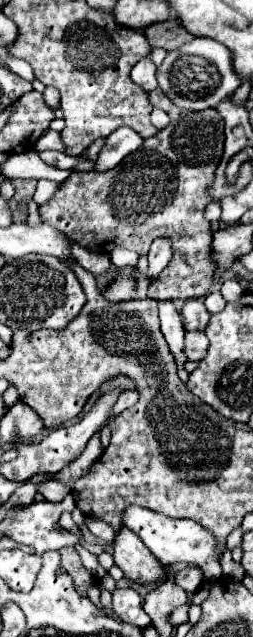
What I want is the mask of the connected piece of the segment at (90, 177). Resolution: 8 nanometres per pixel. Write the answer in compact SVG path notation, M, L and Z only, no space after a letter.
M154 89L150 99L154 107L168 113L170 125L110 171L74 171L66 185L40 207L40 215L94 253L110 253L114 245L122 245L144 255L154 237L170 237L174 257L148 295L152 299L204 297L216 281L212 227L204 219L204 207L210 203L206 187L222 157L224 121L216 109L182 111L160 89Z

